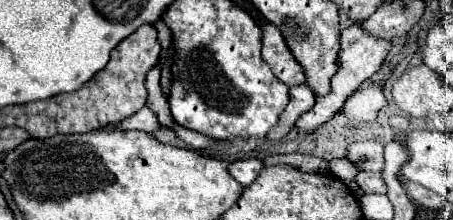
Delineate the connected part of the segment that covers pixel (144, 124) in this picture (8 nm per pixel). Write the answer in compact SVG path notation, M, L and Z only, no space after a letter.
M144 105L137 113L132 117L125 119L124 121L116 124L109 124L104 127L106 130L141 130L147 133L151 133L159 129L160 124L158 123L155 113L150 110L148 105Z

